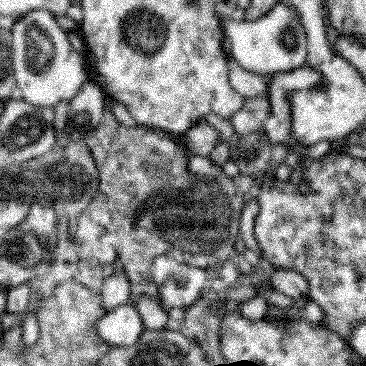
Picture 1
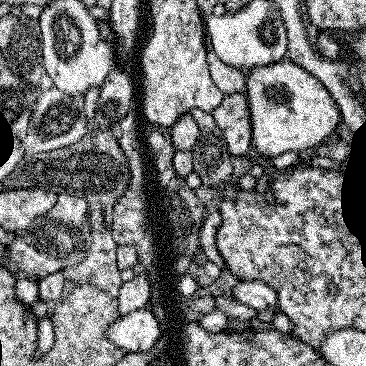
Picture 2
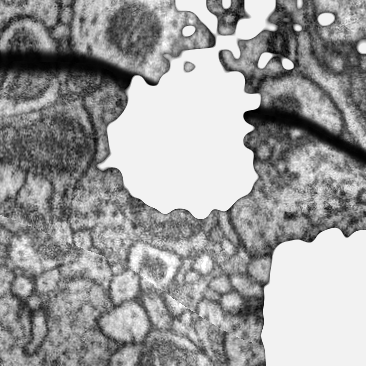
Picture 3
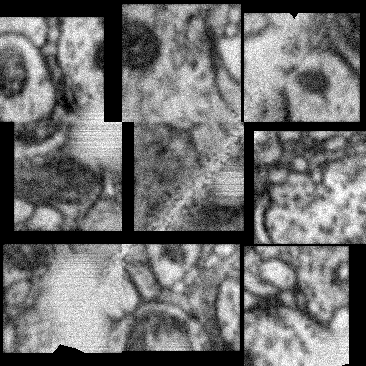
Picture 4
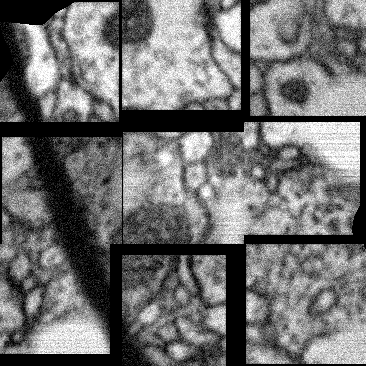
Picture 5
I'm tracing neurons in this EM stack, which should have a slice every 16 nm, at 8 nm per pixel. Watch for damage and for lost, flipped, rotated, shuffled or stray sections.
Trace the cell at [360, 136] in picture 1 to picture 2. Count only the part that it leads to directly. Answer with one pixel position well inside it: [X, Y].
[338, 150]

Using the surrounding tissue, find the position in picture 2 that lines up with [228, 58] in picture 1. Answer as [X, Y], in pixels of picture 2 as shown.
[210, 52]

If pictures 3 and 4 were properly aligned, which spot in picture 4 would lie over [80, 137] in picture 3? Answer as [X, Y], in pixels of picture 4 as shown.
[88, 176]

